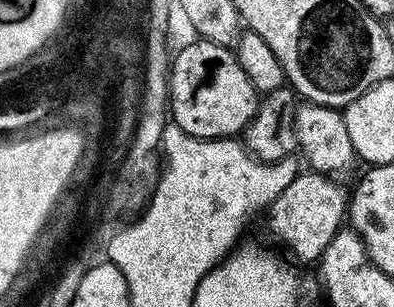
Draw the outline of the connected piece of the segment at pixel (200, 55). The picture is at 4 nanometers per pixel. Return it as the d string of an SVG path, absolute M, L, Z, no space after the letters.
M193 38L190 44L176 49L169 66L169 102L168 115L172 123L187 135L200 140L224 140L244 133L245 127L257 113L259 93L257 87L243 74L243 66L239 66L236 51L232 47L225 47L213 41Z

